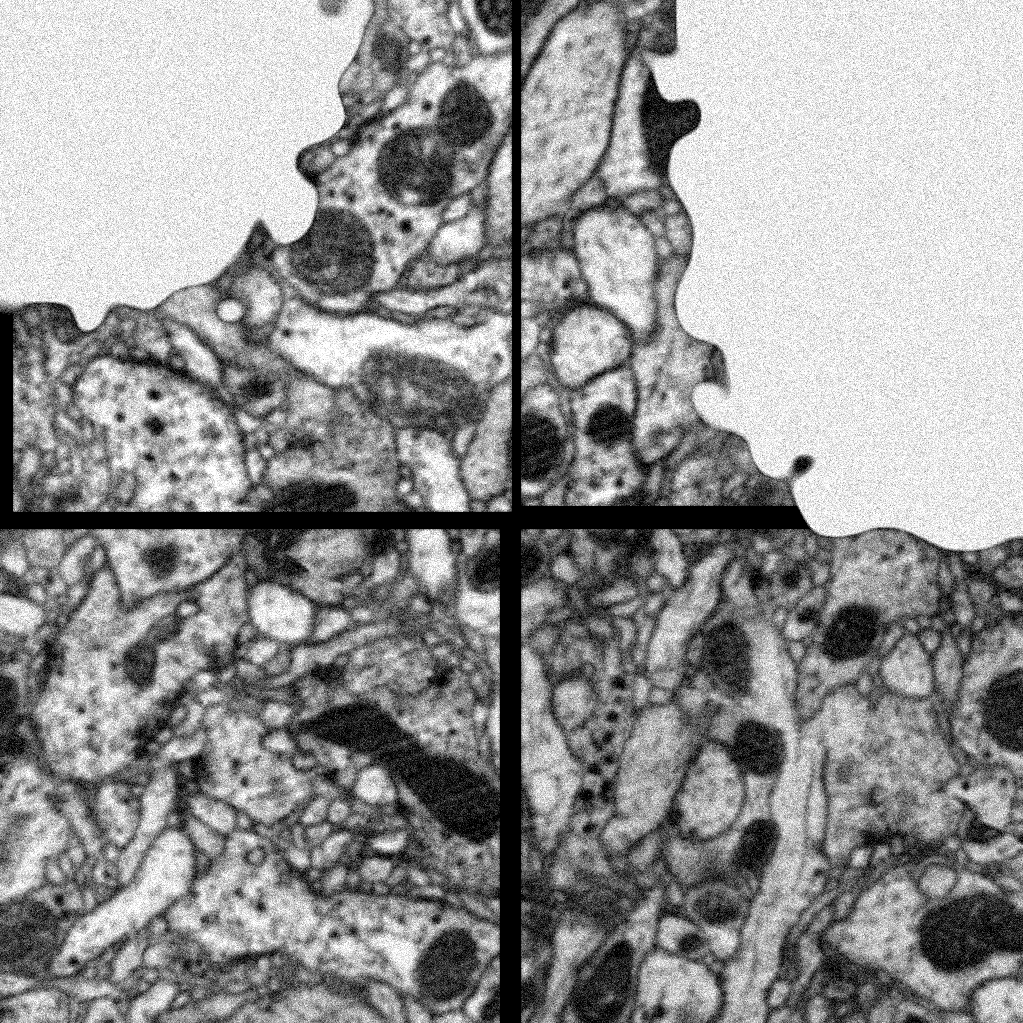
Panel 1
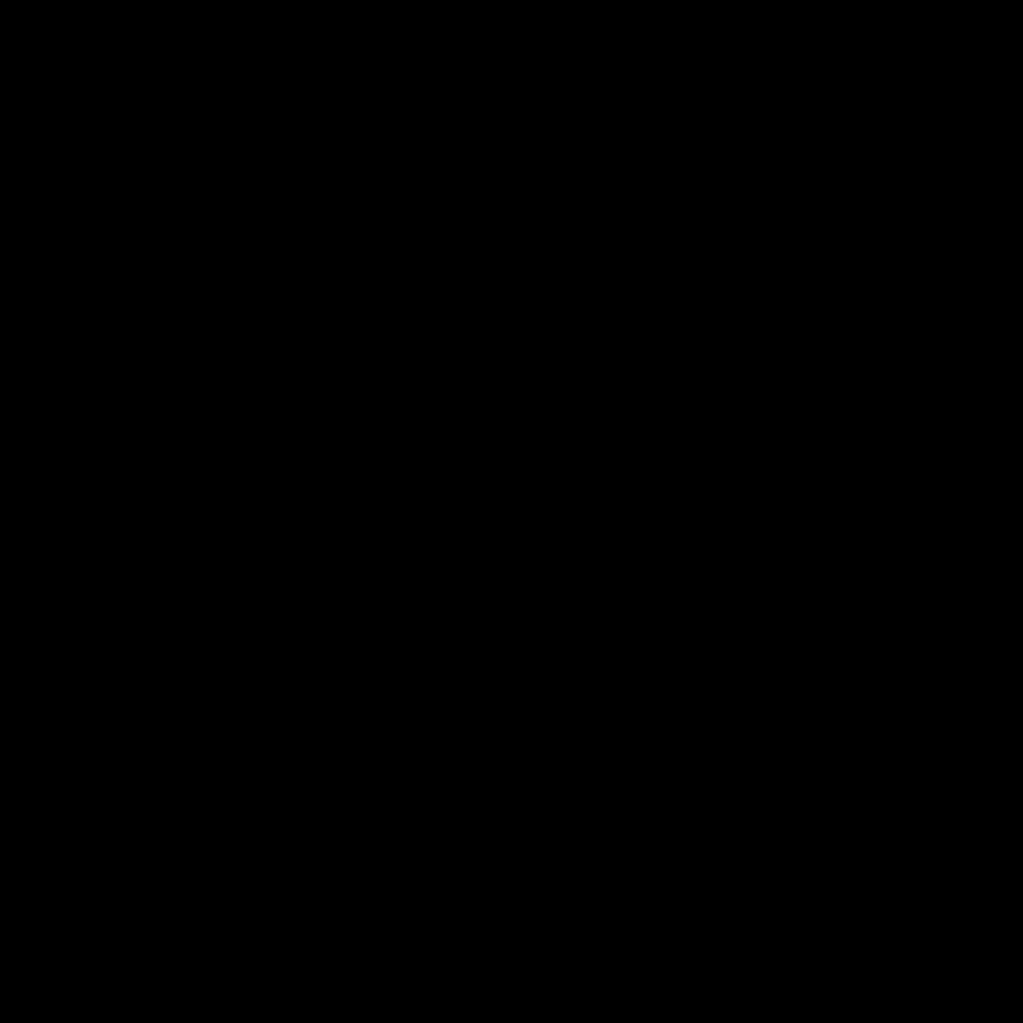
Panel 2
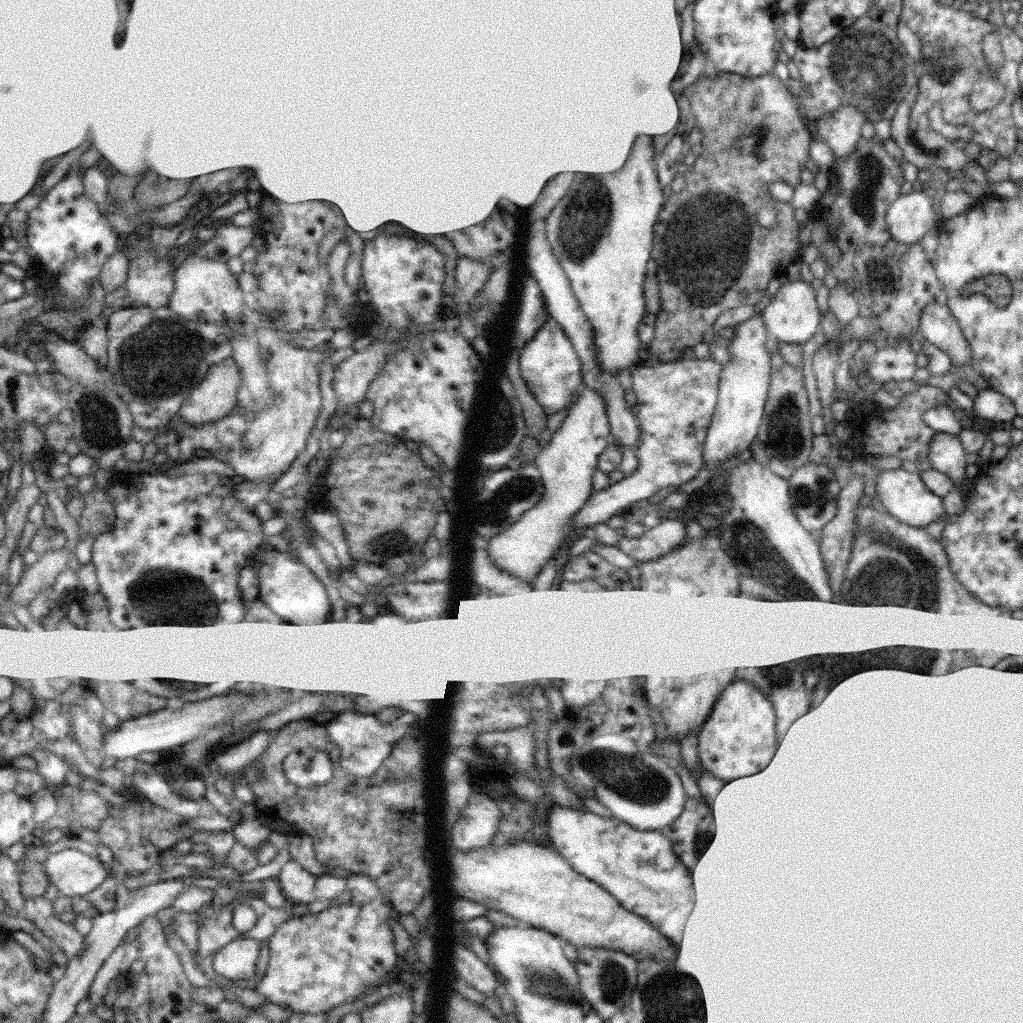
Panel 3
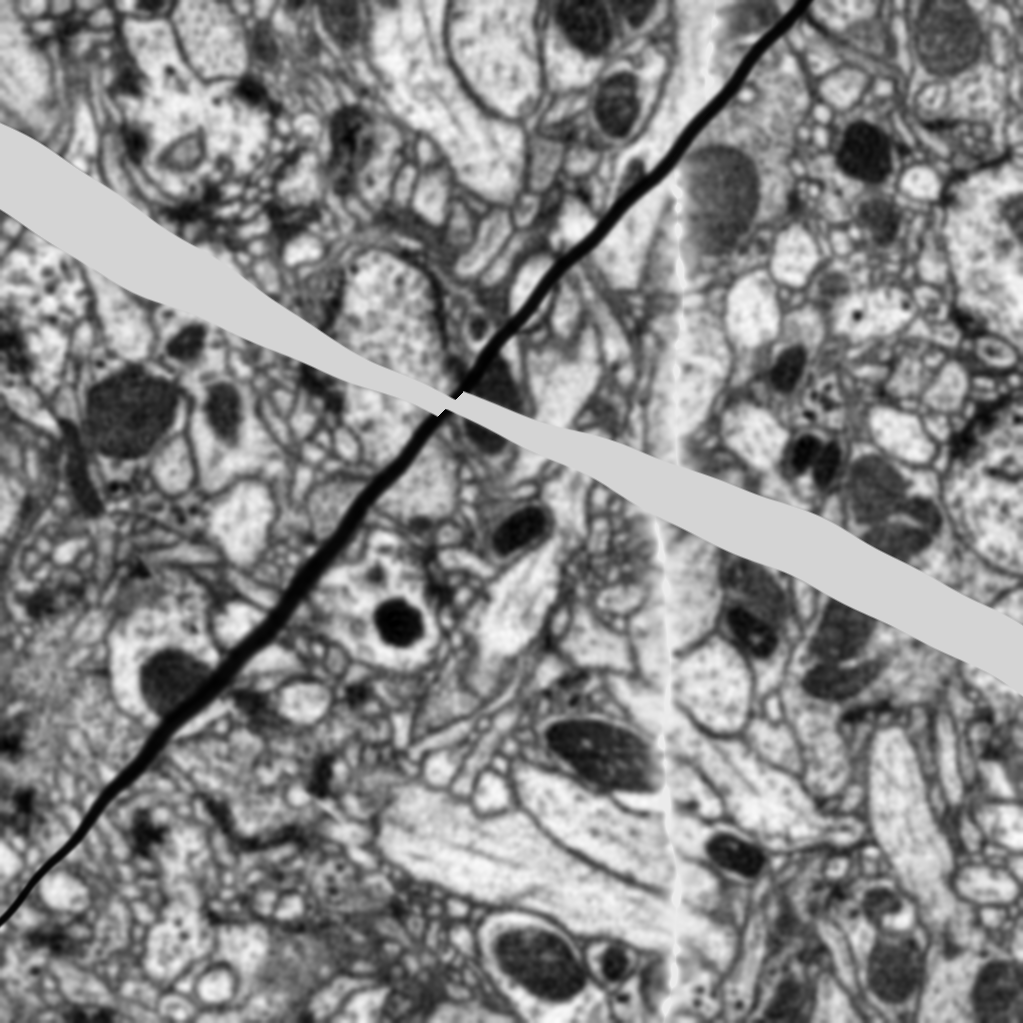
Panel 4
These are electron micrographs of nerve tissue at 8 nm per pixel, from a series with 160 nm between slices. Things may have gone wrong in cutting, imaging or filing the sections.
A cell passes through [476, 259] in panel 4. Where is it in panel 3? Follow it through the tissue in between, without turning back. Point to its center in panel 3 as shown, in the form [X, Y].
[472, 276]

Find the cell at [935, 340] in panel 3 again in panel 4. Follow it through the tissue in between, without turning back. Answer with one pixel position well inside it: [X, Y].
[932, 268]

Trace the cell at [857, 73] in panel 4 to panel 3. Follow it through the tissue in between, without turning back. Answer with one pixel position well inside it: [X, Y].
[840, 130]

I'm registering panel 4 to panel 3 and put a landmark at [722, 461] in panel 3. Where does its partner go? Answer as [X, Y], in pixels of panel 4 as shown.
[729, 424]

